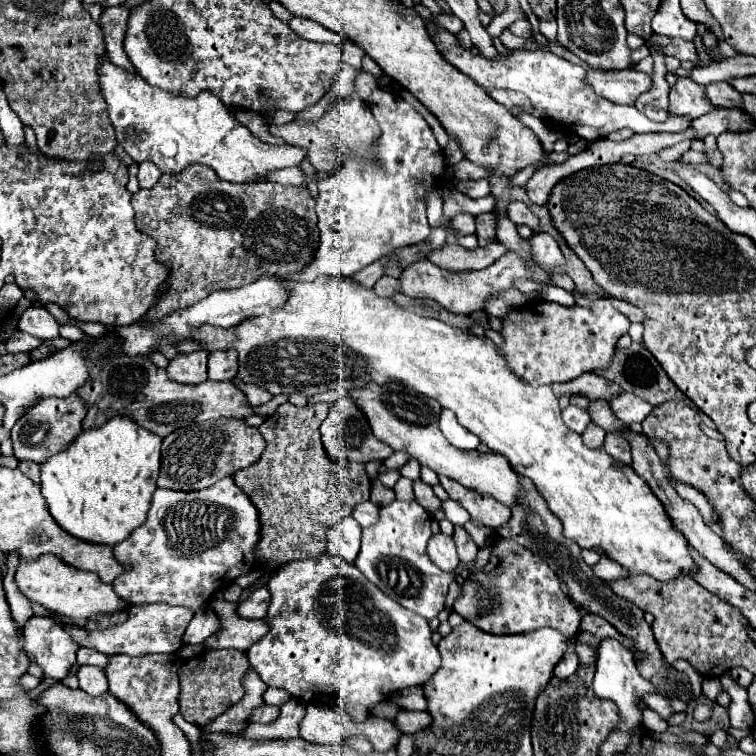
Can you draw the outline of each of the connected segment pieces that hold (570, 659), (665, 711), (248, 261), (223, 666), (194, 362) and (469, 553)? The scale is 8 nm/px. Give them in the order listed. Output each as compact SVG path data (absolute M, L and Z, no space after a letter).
M568 642L568 652L566 652L564 660L560 660L560 664L554 668L554 676L558 680L566 680L568 676L574 676L576 670L578 670L578 656L576 656L572 644Z
M646 694L646 696L642 696L642 702L646 702L646 706L652 708L654 712L658 712L664 720L672 716L672 708L662 694Z
M190 164L176 176L162 174L154 188L132 196L138 230L156 240L158 262L170 270L166 290L136 324L158 322L214 290L242 288L258 276L282 278L306 268L320 236L314 204L306 186L230 184L200 164Z
M214 650L204 652L196 658L190 658L182 664L178 676L180 676L180 708L184 714L190 714L194 718L186 718L188 722L202 726L226 712L232 704L236 704L244 696L244 688L240 684L244 672L248 670L248 660L244 652L234 650Z
M198 350L198 352L190 352L190 354L176 354L166 372L174 382L180 384L198 384L206 380L206 358L208 352Z
M454 526L454 542L456 542L456 550L458 550L458 558L462 564L466 564L470 570L474 570L472 562L476 558L476 552L478 552L478 546L474 544L472 536L468 536L466 528L464 526Z

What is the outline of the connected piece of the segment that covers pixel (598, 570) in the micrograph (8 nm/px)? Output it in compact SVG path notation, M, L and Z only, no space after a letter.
M602 556L599 562L592 567L594 574L604 581L613 581L627 576L627 569L617 562Z

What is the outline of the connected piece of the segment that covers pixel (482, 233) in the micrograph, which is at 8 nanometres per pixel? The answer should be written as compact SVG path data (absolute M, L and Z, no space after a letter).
M488 212L488 214L476 216L476 236L478 236L480 246L490 246L490 244L498 242L496 226L498 226L496 212Z

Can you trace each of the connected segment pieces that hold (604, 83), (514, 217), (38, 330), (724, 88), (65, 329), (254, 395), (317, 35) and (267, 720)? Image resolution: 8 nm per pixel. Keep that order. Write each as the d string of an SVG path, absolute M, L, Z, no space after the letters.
M588 70L588 84L596 90L598 96L608 98L614 104L634 104L634 100L652 88L652 76L638 70L616 70L616 72L600 72Z
M520 200L512 202L510 208L508 208L508 218L514 222L514 224L524 224L524 226L530 226L534 232L540 230L540 218Z
M30 306L18 320L18 330L38 336L40 340L50 340L58 336L58 322L42 306Z
M718 82L718 84L708 84L706 86L706 98L720 108L740 108L742 98L740 94L728 84L728 82Z
M61 325L59 334L63 338L71 340L71 342L77 342L85 336L85 333L82 330L72 325Z
M236 378L236 384L244 390L244 394L248 396L248 400L250 400L250 404L252 406L260 406L260 404L264 404L264 402L268 402L272 396L270 394L266 394L264 390L260 390L258 386L250 386L250 384L244 384L244 382L240 382L238 378Z
M292 16L290 22L288 22L288 26L290 26L298 36L302 36L302 38L306 38L306 40L312 40L312 42L332 42L332 44L336 44L338 48L342 48L344 36L322 28L318 22Z
M262 704L262 706L254 708L250 720L252 720L252 722L260 722L260 724L272 724L278 716L280 716L280 708L278 708L278 706Z

